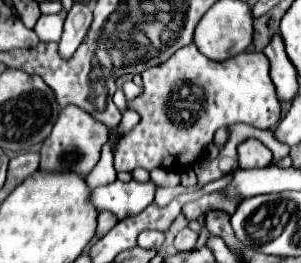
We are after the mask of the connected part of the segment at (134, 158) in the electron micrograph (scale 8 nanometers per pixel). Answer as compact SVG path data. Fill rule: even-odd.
M190 44L174 52L164 64L144 70L142 82L142 94L128 100L128 110L138 112L142 118L130 134L118 140L114 150L114 166L118 172L132 172L136 168L144 168L148 172L154 168L184 172L204 156L206 148L214 142L218 128L242 122L260 130L272 130L280 120L280 102L276 100L276 90L272 88L272 80L268 76L268 58L262 52L242 52L224 62L214 62L202 56L194 44Z

